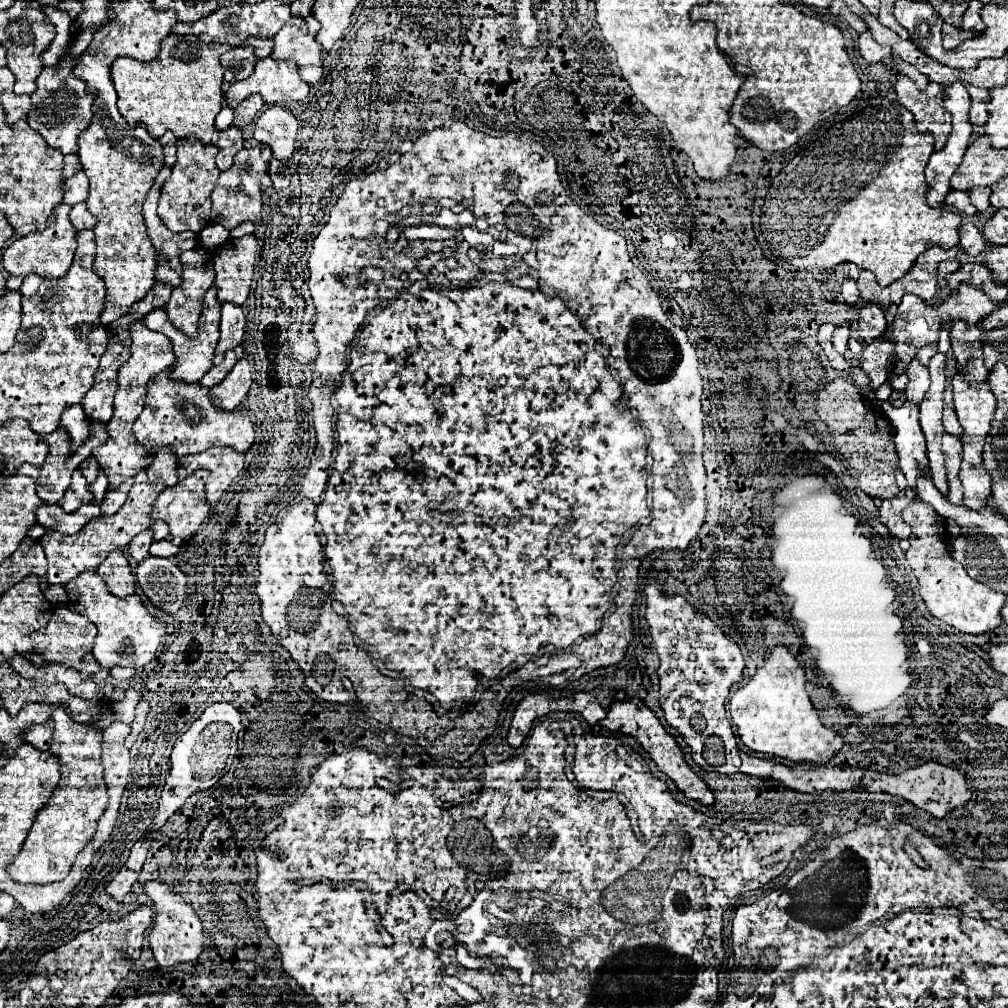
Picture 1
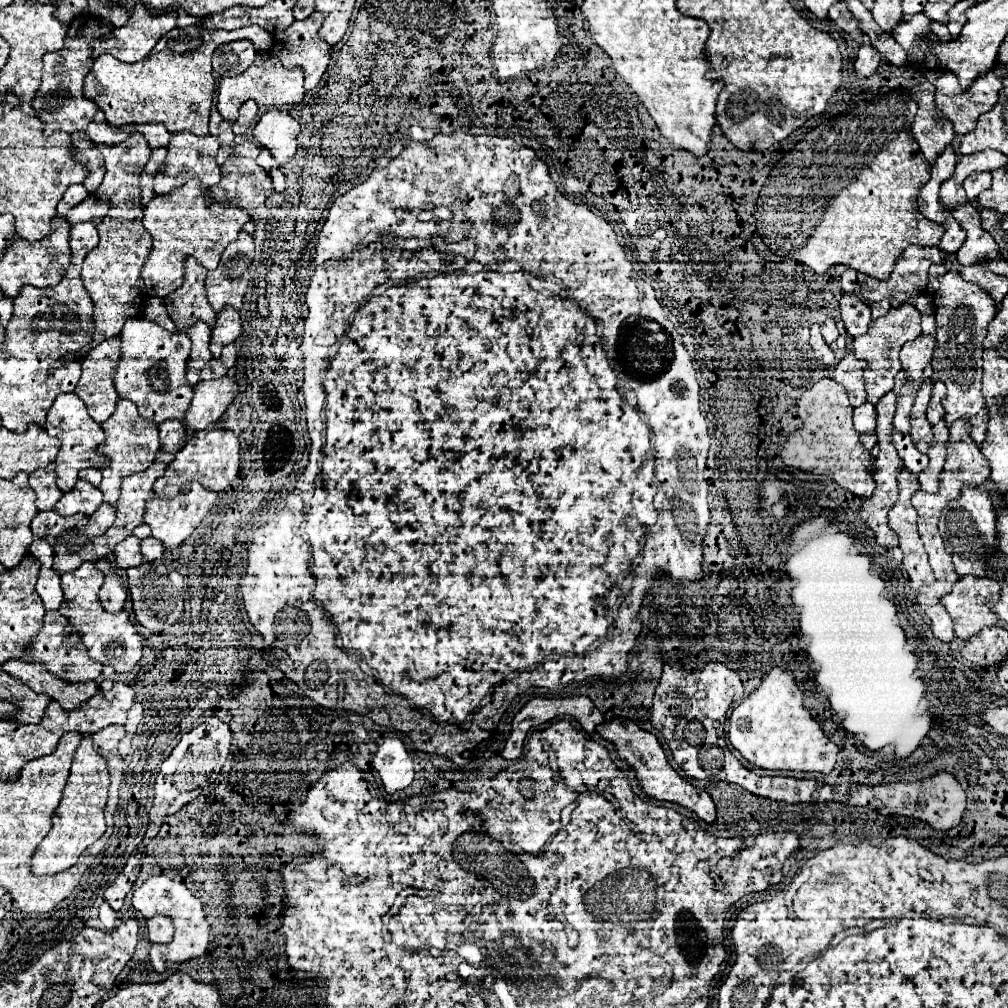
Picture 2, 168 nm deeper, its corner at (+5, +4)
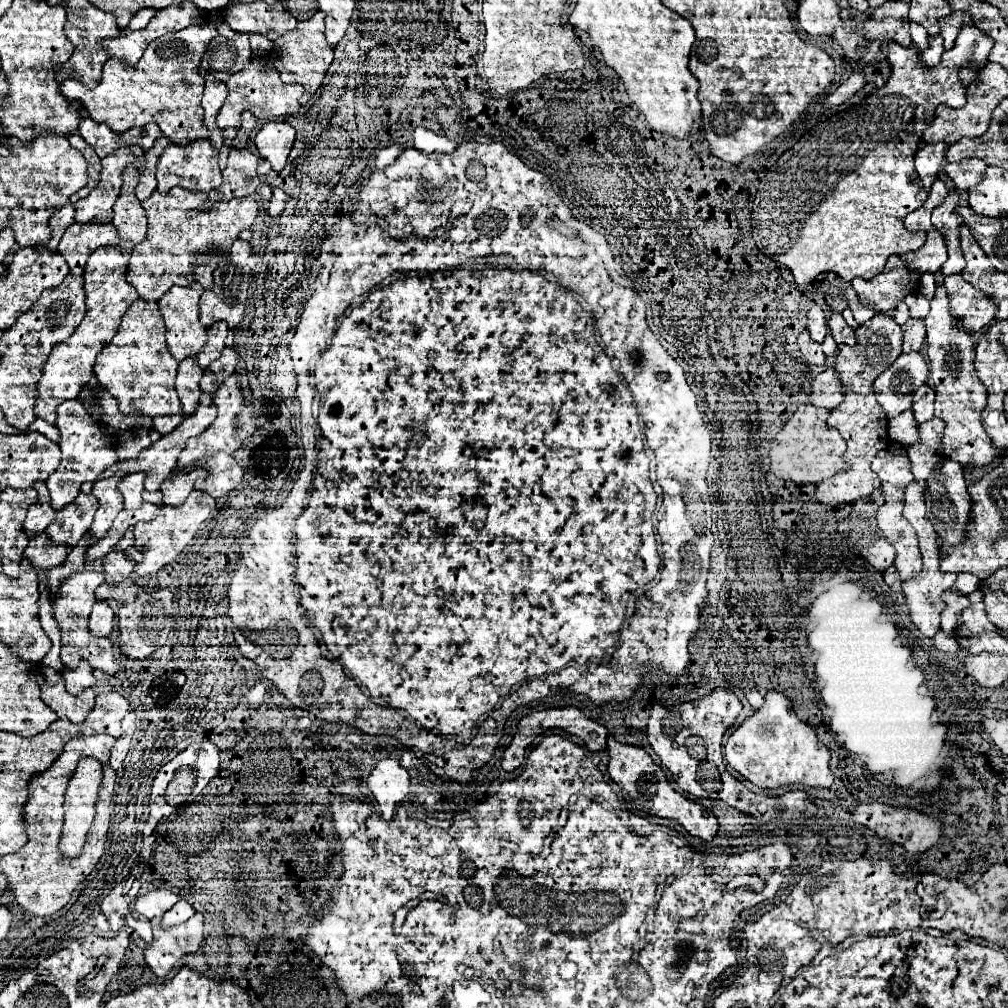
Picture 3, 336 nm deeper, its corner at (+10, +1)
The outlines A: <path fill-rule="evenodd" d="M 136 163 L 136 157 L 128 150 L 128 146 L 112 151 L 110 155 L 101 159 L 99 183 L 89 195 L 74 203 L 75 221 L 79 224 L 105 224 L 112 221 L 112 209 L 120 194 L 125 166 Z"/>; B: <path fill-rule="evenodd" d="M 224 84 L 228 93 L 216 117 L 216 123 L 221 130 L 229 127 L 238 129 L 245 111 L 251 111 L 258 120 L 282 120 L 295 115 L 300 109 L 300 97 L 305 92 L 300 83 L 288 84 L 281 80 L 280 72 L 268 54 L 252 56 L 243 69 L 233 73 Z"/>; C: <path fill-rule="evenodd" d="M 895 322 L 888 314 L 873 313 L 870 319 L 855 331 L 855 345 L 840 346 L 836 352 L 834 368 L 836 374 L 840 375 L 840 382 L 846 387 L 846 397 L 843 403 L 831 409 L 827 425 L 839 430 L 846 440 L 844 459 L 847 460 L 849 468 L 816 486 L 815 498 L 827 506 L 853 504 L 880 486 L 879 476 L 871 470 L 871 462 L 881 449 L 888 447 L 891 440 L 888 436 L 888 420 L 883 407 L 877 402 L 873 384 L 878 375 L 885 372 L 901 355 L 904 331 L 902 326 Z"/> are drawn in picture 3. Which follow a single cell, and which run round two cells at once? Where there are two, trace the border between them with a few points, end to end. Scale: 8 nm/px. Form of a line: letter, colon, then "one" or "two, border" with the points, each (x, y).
A: one
B: one
C: one

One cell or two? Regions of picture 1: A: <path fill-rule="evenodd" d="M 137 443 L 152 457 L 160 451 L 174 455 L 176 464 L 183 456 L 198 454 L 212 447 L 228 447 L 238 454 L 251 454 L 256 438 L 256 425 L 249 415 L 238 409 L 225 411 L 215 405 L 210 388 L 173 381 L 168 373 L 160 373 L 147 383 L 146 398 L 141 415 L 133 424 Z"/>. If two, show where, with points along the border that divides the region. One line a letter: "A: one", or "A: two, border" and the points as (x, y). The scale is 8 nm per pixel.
A: one

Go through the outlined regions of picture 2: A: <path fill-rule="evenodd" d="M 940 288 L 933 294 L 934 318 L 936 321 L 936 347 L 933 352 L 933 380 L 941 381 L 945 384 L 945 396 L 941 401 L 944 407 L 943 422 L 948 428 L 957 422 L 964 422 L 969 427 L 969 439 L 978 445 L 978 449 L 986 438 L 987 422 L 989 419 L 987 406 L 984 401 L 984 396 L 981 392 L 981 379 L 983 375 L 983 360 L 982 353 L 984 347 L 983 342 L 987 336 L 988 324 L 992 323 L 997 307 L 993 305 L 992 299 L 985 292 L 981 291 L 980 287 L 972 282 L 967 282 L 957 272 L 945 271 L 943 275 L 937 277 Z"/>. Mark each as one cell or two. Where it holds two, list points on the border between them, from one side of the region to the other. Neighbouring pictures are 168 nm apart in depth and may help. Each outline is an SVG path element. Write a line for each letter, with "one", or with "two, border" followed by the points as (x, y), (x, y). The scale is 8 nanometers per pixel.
A: one

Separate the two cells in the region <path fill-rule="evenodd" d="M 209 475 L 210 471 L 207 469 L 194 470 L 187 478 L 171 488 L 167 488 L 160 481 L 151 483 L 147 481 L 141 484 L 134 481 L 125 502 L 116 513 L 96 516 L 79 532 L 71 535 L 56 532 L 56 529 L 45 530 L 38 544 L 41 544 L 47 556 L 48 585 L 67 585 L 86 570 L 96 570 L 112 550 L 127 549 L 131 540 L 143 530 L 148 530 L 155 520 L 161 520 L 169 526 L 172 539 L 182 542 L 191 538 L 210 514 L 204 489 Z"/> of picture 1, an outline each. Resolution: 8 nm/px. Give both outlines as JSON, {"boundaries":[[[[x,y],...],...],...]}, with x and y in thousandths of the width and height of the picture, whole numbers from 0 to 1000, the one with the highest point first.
{"boundaries":[[[[205,465],[192,466],[186,474],[180,476],[175,482],[164,484],[152,501],[150,508],[151,517],[160,516],[168,522],[169,533],[178,538],[185,537],[203,518],[208,510],[208,502],[203,494],[203,479],[208,471]]],[[[140,478],[130,481],[127,492],[120,504],[111,511],[99,511],[92,514],[73,530],[56,528],[56,525],[44,527],[44,532],[38,537],[45,552],[47,552],[47,577],[48,580],[66,580],[72,573],[79,571],[85,565],[95,565],[106,551],[113,545],[126,545],[130,536],[142,526],[151,522],[150,508],[158,489],[164,486],[163,479]]]]}

